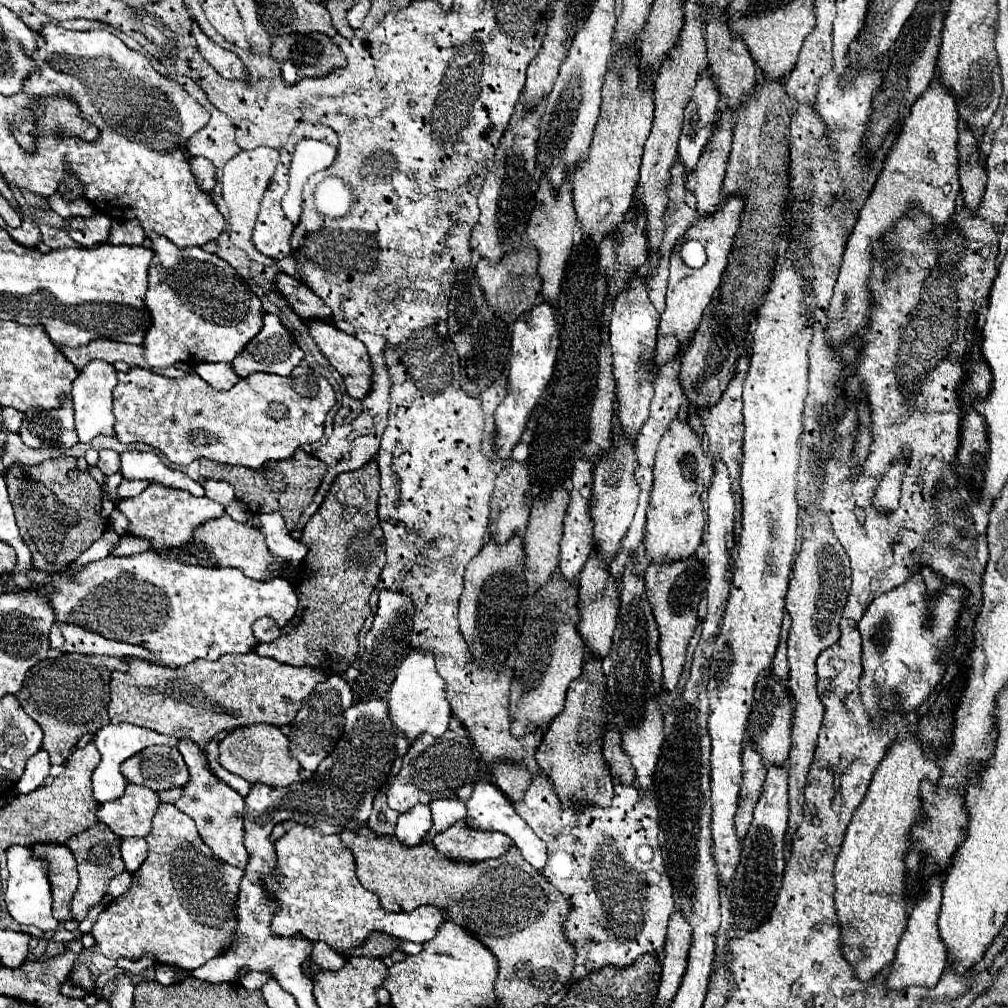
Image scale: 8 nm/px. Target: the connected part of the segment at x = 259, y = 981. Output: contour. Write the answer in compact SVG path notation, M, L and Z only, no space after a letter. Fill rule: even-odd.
M248 973L240 981L240 985L246 987L246 989L260 989L266 983L266 979L270 979L270 975L266 975L266 973Z

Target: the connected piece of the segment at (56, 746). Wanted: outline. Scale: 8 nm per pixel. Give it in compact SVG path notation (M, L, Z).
M64 653L58 659L44 659L36 663L26 679L22 691L16 693L16 699L24 707L24 711L42 727L44 741L42 749L48 751L50 763L64 763L72 749L76 747L82 735L94 733L110 723L108 719L108 701L110 701L110 675L114 671L126 671L126 657L108 657L108 655L80 655L80 653Z

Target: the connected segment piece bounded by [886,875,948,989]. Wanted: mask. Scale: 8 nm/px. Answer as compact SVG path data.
M934 875L934 879L928 881L926 887L926 895L922 895L922 899L918 899L918 903L912 909L912 915L908 919L908 929L904 931L898 949L896 949L896 957L894 957L894 965L886 977L886 985L890 989L904 989L910 985L926 985L926 987L934 987L942 975L942 971L946 969L946 947L942 947L942 937L938 935L938 911L940 911L940 899L942 899L942 883L944 883L946 875Z

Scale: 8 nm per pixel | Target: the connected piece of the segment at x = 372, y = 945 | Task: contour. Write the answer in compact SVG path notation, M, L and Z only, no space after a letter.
M372 933L366 943L350 953L344 953L344 957L350 957L350 955L368 955L368 957L390 957L396 949L400 947L400 941L396 941L396 937L390 937L386 933Z

